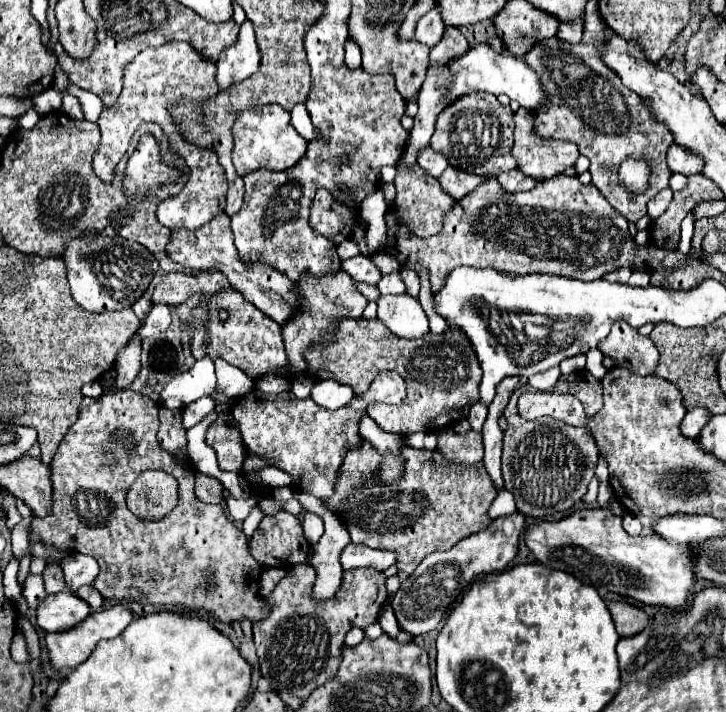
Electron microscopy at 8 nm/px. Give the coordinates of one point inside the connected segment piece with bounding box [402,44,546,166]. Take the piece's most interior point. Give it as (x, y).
(480, 70)

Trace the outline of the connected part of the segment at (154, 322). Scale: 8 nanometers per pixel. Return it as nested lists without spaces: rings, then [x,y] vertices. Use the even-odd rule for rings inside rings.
[[[154,304],[152,310],[148,312],[148,316],[144,318],[140,332],[136,332],[136,336],[140,340],[150,338],[150,336],[156,336],[158,332],[164,332],[168,326],[170,326],[170,306]]]

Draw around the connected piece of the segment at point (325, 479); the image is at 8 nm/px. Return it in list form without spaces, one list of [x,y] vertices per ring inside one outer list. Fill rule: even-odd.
[[[380,372],[362,398],[356,396],[350,404],[338,410],[326,410],[312,398],[300,400],[292,392],[274,396],[254,388],[252,392],[234,400],[232,418],[236,420],[242,440],[252,454],[276,460],[278,468],[294,478],[294,486],[298,490],[308,492],[316,498],[328,498],[334,494],[338,468],[346,452],[362,444],[358,418],[366,412],[366,406],[370,402],[400,404],[404,398],[406,388],[402,376],[398,376],[398,372]]]

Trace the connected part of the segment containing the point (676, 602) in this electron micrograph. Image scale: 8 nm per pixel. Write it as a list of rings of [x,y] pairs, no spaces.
[[[584,508],[574,514],[558,520],[558,522],[538,522],[526,528],[524,540],[528,550],[536,556],[538,564],[544,564],[554,570],[568,572],[582,580],[586,586],[606,588],[608,592],[616,592],[620,596],[628,596],[636,602],[648,606],[666,606],[672,610],[684,610],[688,596],[692,594],[694,574],[692,574],[692,558],[690,548],[686,544],[674,546],[656,534],[646,536],[630,536],[622,528],[622,518],[614,516],[610,508]]]

